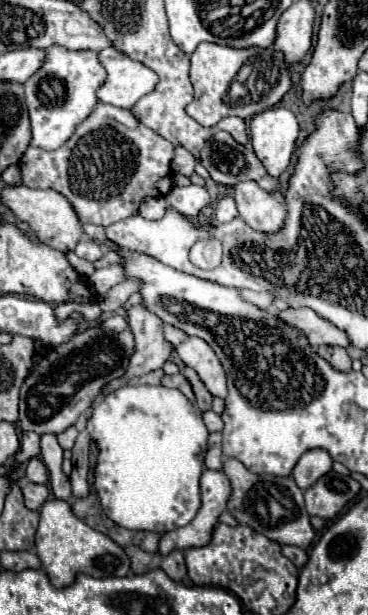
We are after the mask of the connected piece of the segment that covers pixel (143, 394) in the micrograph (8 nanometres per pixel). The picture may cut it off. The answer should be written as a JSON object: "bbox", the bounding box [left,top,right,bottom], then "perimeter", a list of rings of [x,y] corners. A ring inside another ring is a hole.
{"bbox":[71,385,209,533],"perimeter":[[[125,385],[109,395],[105,395],[97,405],[93,405],[93,415],[89,417],[87,421],[87,427],[79,433],[77,441],[75,441],[75,447],[73,447],[73,473],[71,473],[71,487],[73,487],[73,497],[85,497],[89,495],[89,485],[95,489],[99,501],[101,501],[101,507],[105,511],[105,515],[115,521],[119,527],[125,527],[125,529],[131,529],[131,531],[153,531],[153,533],[167,533],[167,531],[173,531],[173,529],[179,529],[183,525],[187,525],[199,505],[201,505],[201,499],[199,499],[199,477],[203,473],[203,457],[205,457],[205,447],[207,447],[207,435],[209,431],[205,429],[203,425],[203,419],[201,419],[201,411],[191,405],[187,401],[187,397],[183,397],[183,393],[179,393],[177,389],[167,389],[163,385],[157,385],[157,387],[151,387],[151,385]],[[91,441],[97,443],[99,447],[99,453],[95,457],[95,465],[91,463],[89,465],[89,445]]]}

